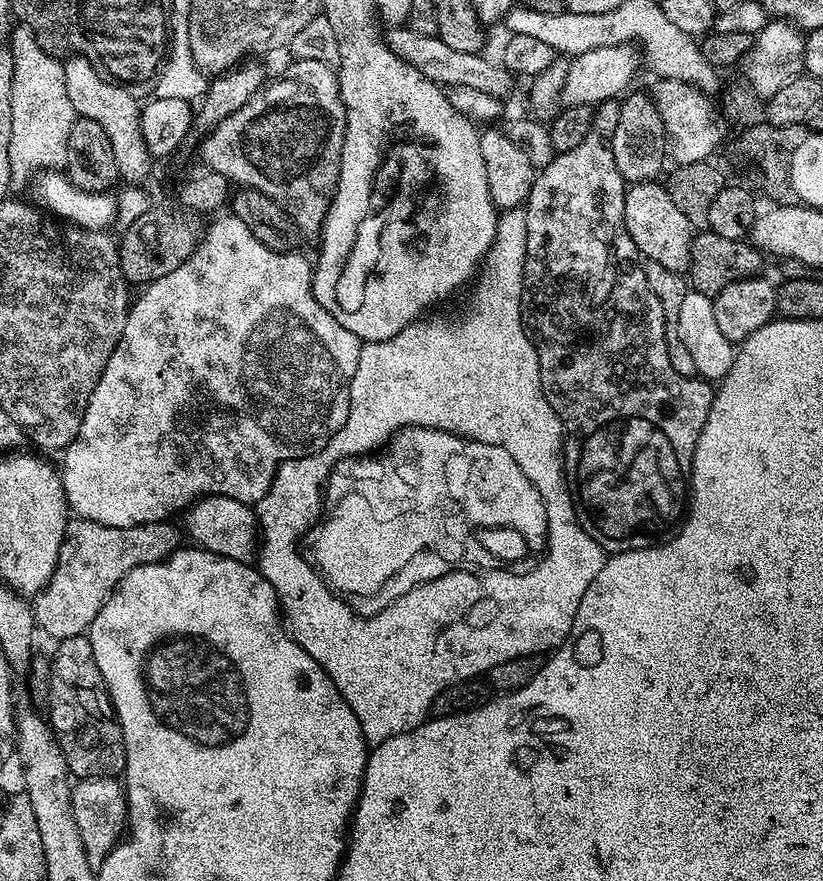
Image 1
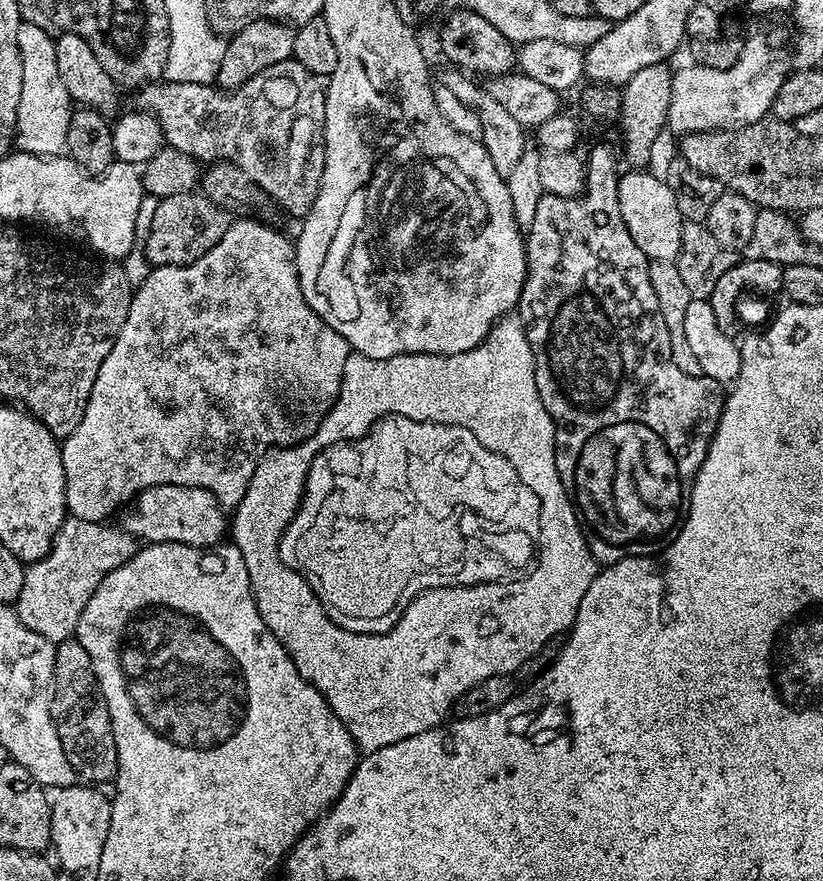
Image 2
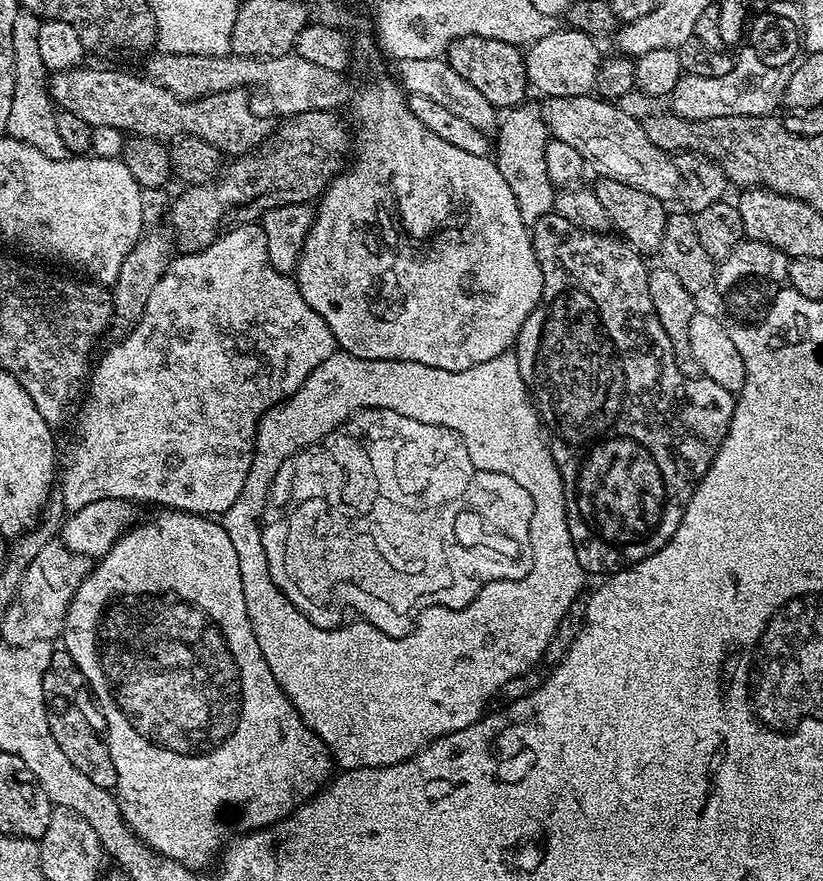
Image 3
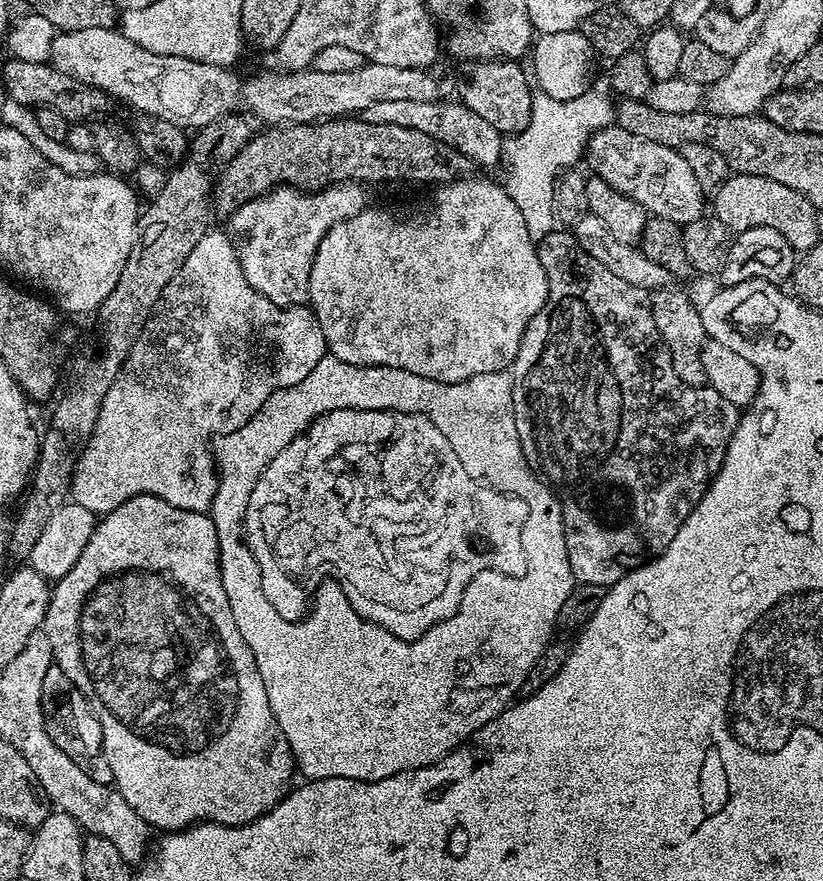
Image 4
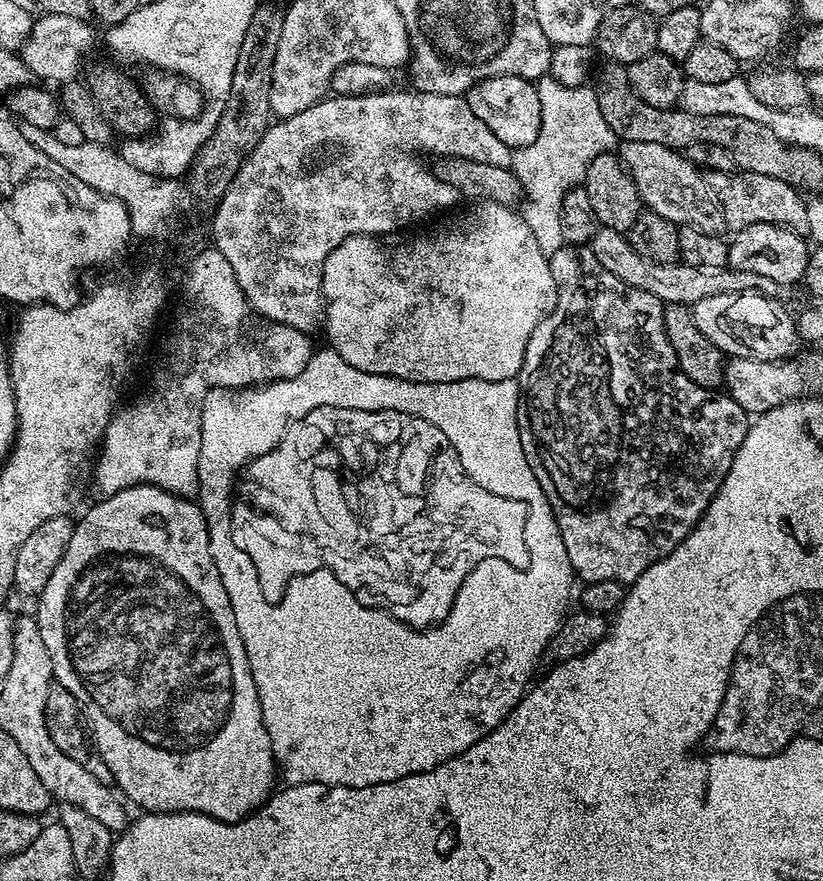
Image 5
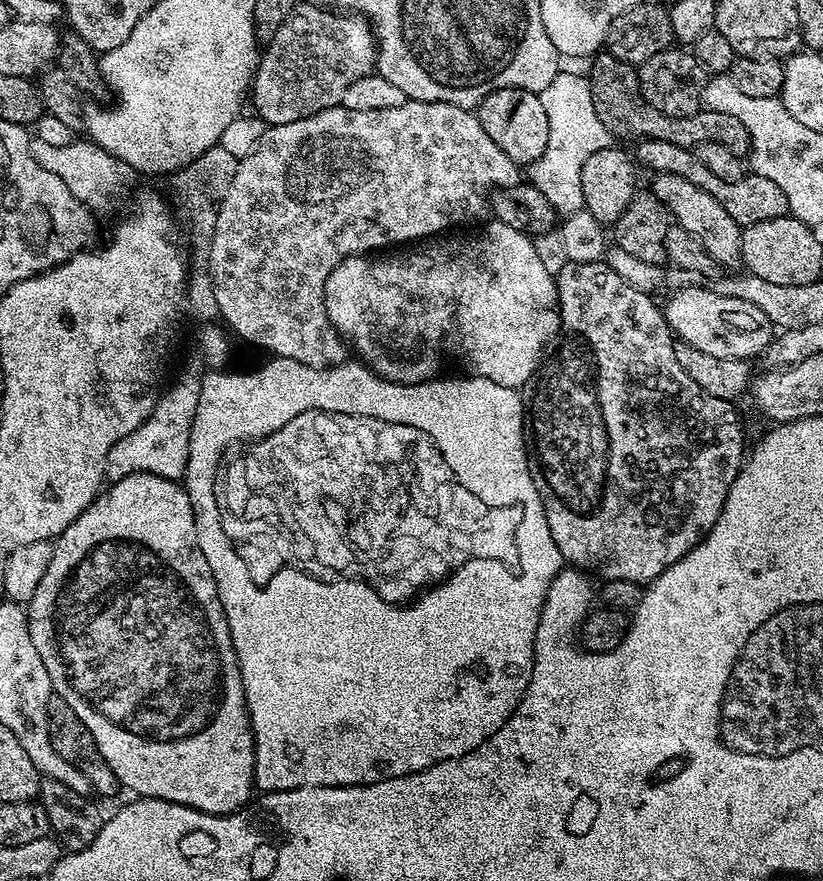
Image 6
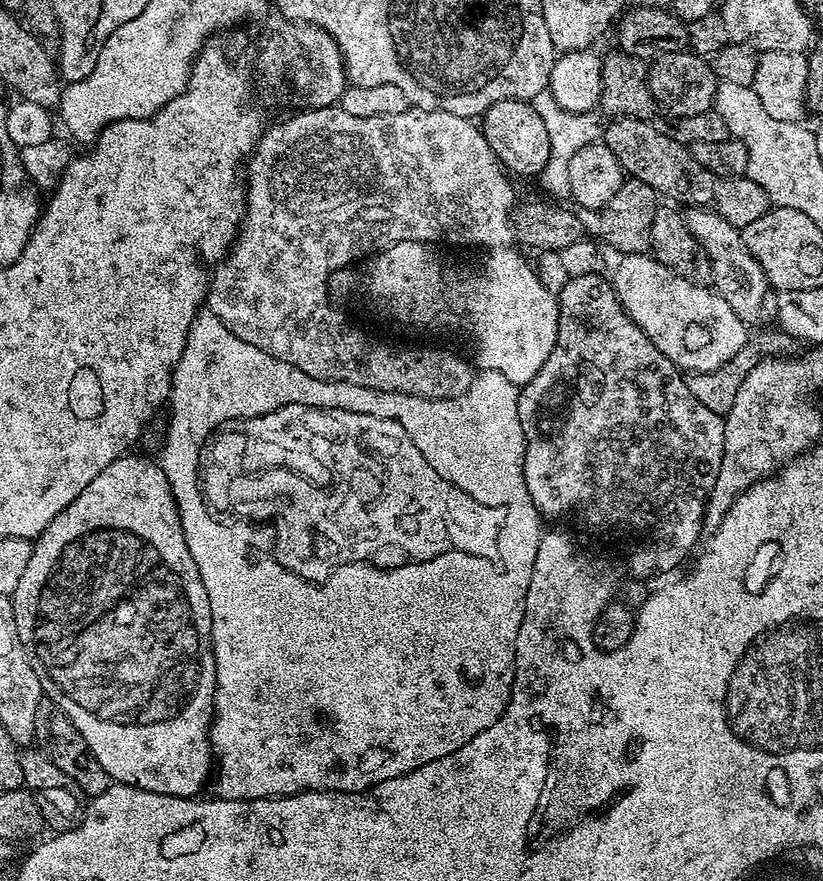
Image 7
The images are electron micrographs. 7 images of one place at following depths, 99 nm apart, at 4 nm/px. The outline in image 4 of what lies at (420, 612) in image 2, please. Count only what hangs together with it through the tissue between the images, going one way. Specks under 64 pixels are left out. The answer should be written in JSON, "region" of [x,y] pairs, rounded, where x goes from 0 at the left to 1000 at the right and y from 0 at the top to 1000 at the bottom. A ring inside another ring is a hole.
{"region":[[[395,402],[367,434],[352,440],[339,440],[330,447],[318,465],[299,479],[299,484],[262,497],[260,521],[267,547],[255,585],[265,606],[271,669],[275,670],[284,704],[289,706],[289,715],[294,724],[299,724],[299,733],[304,733],[309,751],[313,751],[313,765],[318,765],[333,815],[355,851],[358,871],[369,883],[463,885],[530,867],[628,793],[645,758],[672,730],[671,716],[676,713],[676,703],[697,662],[693,629],[685,621],[685,579],[678,574],[677,560],[652,539],[645,526],[642,528],[637,523],[638,510],[625,471],[627,462],[622,432],[621,421],[614,420],[581,425],[555,436],[543,436],[498,425],[498,420],[426,413],[416,411],[409,404]],[[417,463],[504,468],[519,472],[554,507],[569,537],[609,558],[620,558],[643,569],[644,647],[635,654],[617,654],[601,645],[586,647],[571,665],[566,665],[558,692],[544,704],[529,708],[507,726],[485,726],[478,717],[435,698],[426,688],[419,689],[419,695],[386,696],[384,708],[374,708],[373,703],[343,701],[343,697],[328,688],[323,674],[318,672],[313,633],[309,633],[304,620],[296,614],[296,589],[304,574],[304,563],[318,533],[323,533],[323,529],[328,529],[328,524],[333,524],[333,520],[338,520],[338,515],[343,515],[357,497],[366,495],[391,470]]]}

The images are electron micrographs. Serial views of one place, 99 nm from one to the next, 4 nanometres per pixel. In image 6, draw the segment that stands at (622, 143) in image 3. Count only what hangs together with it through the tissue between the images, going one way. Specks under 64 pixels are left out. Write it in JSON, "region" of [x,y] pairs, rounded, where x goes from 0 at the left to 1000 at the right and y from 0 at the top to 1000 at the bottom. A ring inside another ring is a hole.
{"region":[[[803,195],[793,204],[797,205],[790,210],[790,217],[812,236],[813,246],[843,266],[843,270],[848,270],[848,275],[853,275],[857,284],[869,293],[871,301],[900,299],[900,255],[894,254],[882,238],[877,238],[877,229],[872,229],[872,225],[858,220],[858,216],[843,211],[843,207],[834,207],[834,202],[824,202],[819,198]]]}

